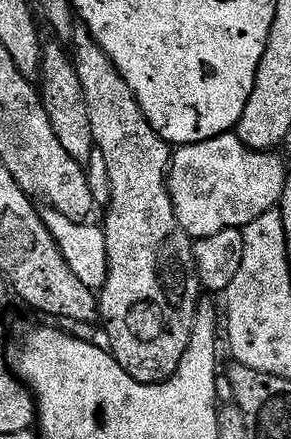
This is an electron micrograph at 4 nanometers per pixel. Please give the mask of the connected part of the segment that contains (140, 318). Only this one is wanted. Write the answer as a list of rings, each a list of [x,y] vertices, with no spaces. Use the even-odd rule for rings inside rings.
[[[77,28],[71,39],[71,57],[77,69],[83,96],[87,96],[87,113],[91,115],[91,132],[95,147],[103,152],[111,178],[111,198],[104,207],[105,243],[109,275],[105,287],[99,291],[99,322],[111,336],[113,359],[135,380],[150,386],[152,382],[166,382],[179,368],[197,315],[197,304],[202,297],[201,282],[195,268],[194,239],[179,224],[173,201],[169,195],[169,163],[171,147],[155,132],[143,108],[134,98],[127,80],[103,52],[103,48],[89,35],[88,30]]]

